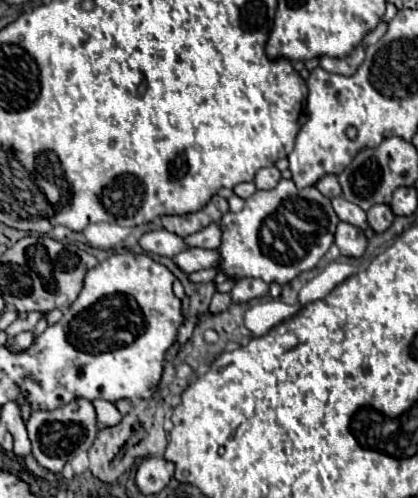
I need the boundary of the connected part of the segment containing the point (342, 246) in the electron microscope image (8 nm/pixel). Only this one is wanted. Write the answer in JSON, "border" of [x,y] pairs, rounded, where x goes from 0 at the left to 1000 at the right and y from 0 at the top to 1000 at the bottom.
{"border":[[[811,446],[806,466],[801,466],[801,490],[806,490],[806,498],[816,502],[821,514],[864,518],[868,506],[873,506],[878,482],[873,482],[873,470],[859,458],[849,458],[830,446]]]}

